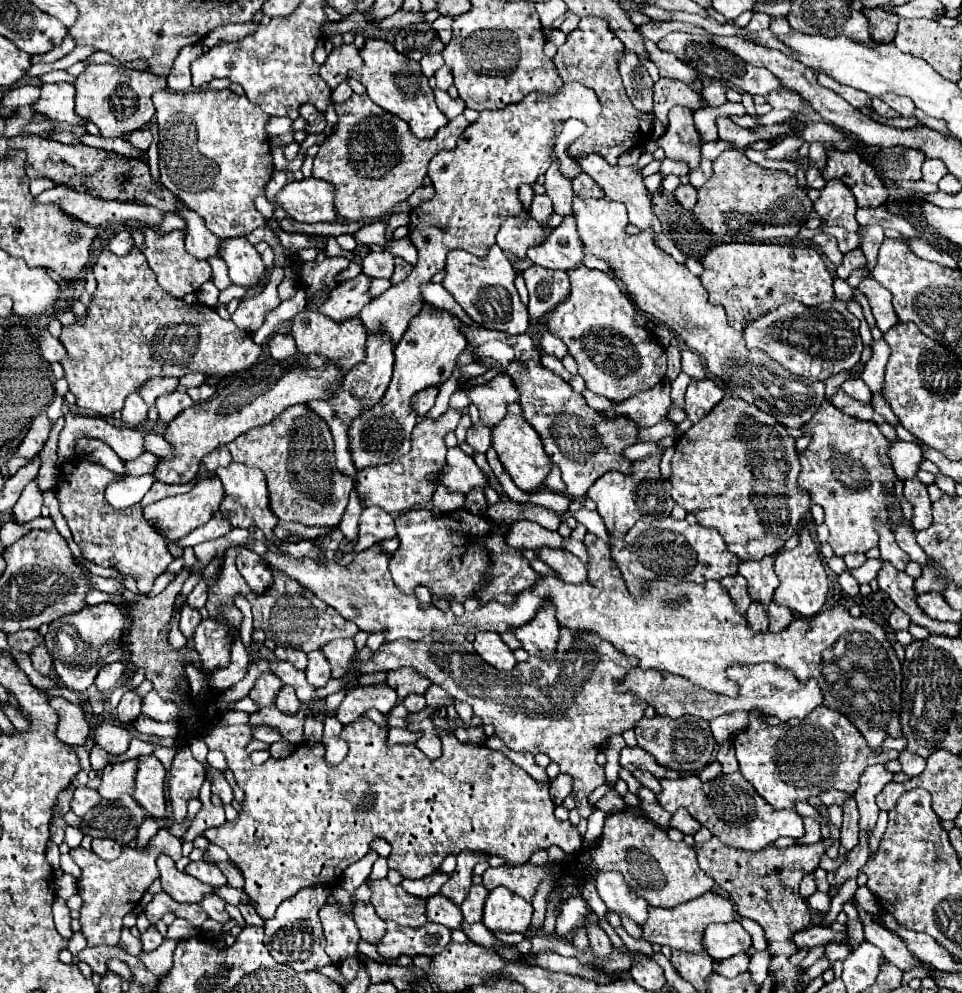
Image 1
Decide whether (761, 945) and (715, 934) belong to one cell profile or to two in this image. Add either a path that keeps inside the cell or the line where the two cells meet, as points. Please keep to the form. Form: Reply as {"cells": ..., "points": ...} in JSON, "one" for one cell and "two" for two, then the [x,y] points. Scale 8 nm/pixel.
{"cells":"two","points":[[739,919],[744,929],[746,929],[746,931],[748,931],[748,933],[750,933],[751,935],[752,946]]}

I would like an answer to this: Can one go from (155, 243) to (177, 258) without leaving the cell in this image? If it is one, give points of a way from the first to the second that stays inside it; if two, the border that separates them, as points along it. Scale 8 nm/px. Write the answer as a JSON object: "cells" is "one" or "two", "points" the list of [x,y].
{"cells":"one","points":[[167,251]]}

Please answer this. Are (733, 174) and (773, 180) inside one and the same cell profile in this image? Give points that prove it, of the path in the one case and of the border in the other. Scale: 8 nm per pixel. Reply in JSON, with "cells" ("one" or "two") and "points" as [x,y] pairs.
{"cells":"one","points":[[753,180]]}

